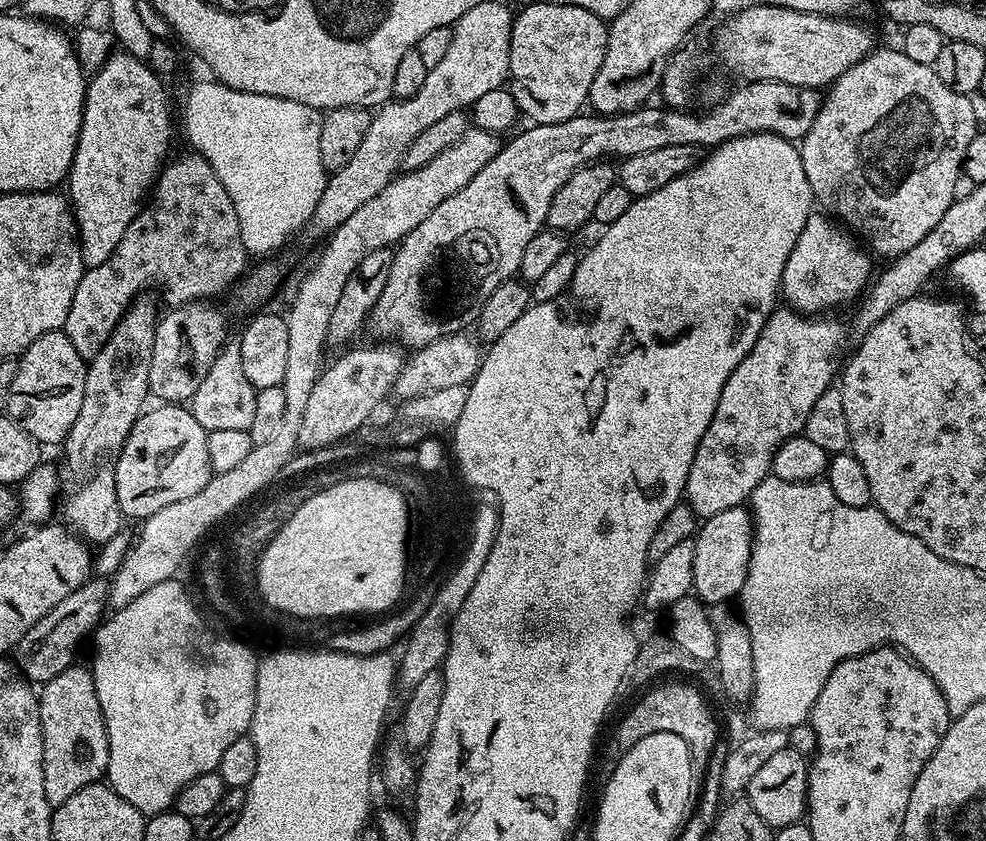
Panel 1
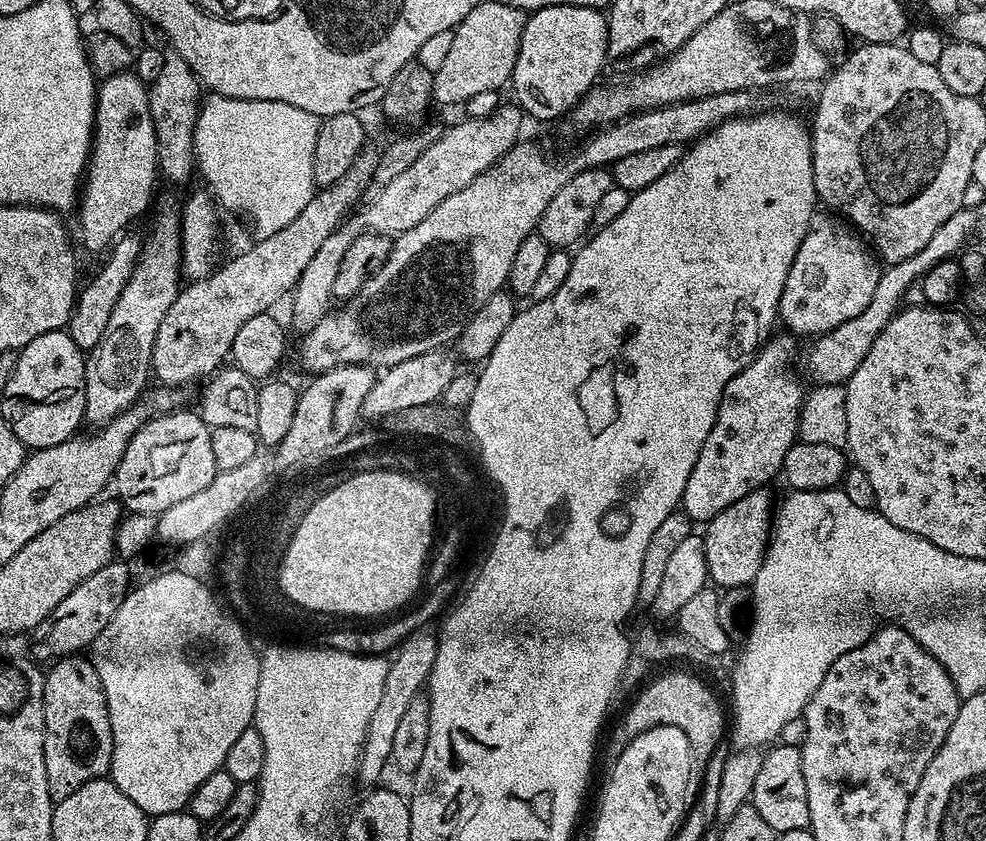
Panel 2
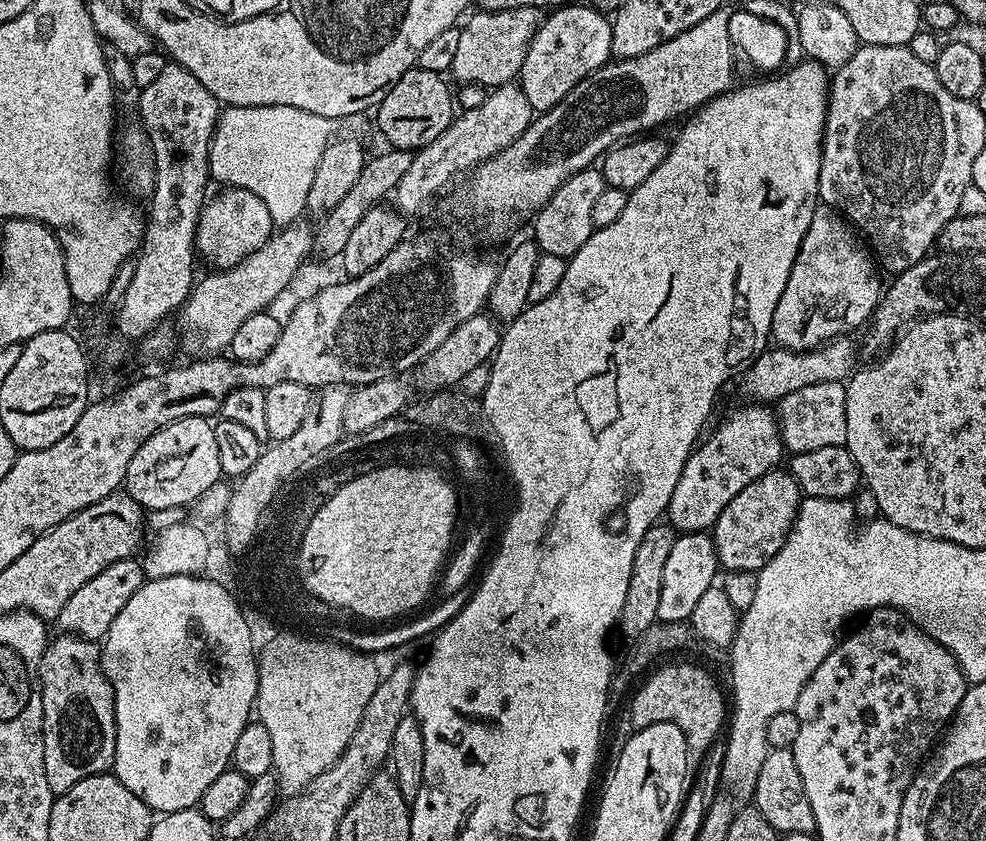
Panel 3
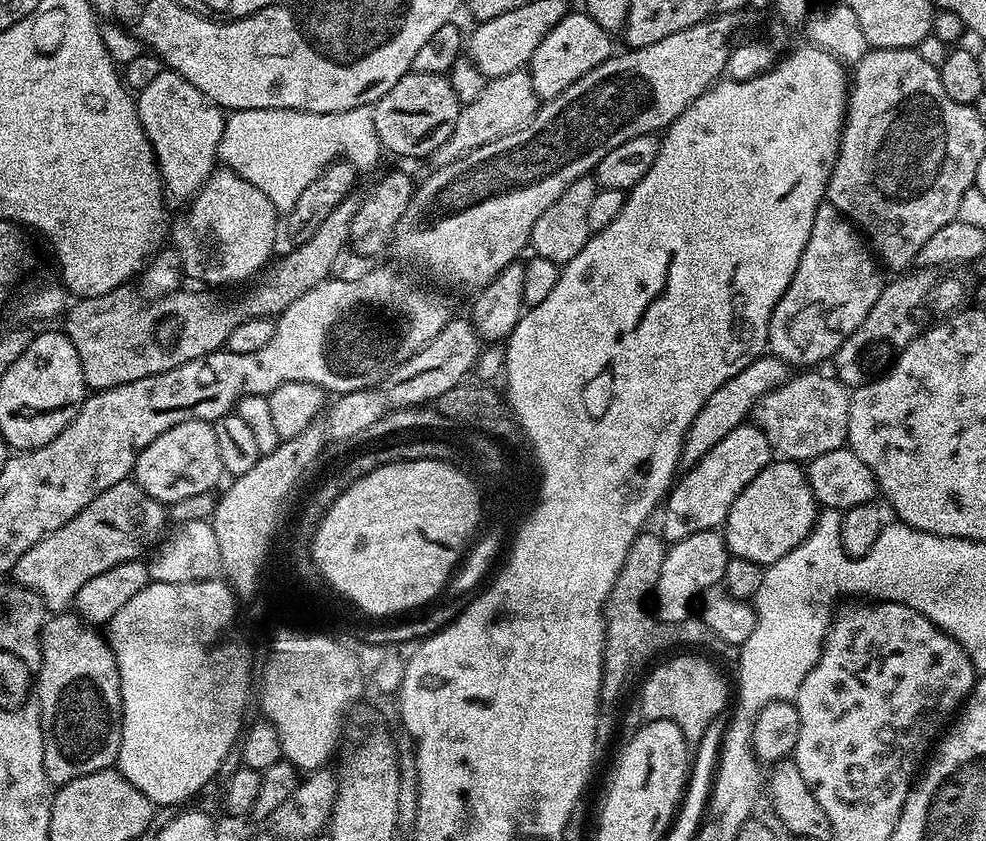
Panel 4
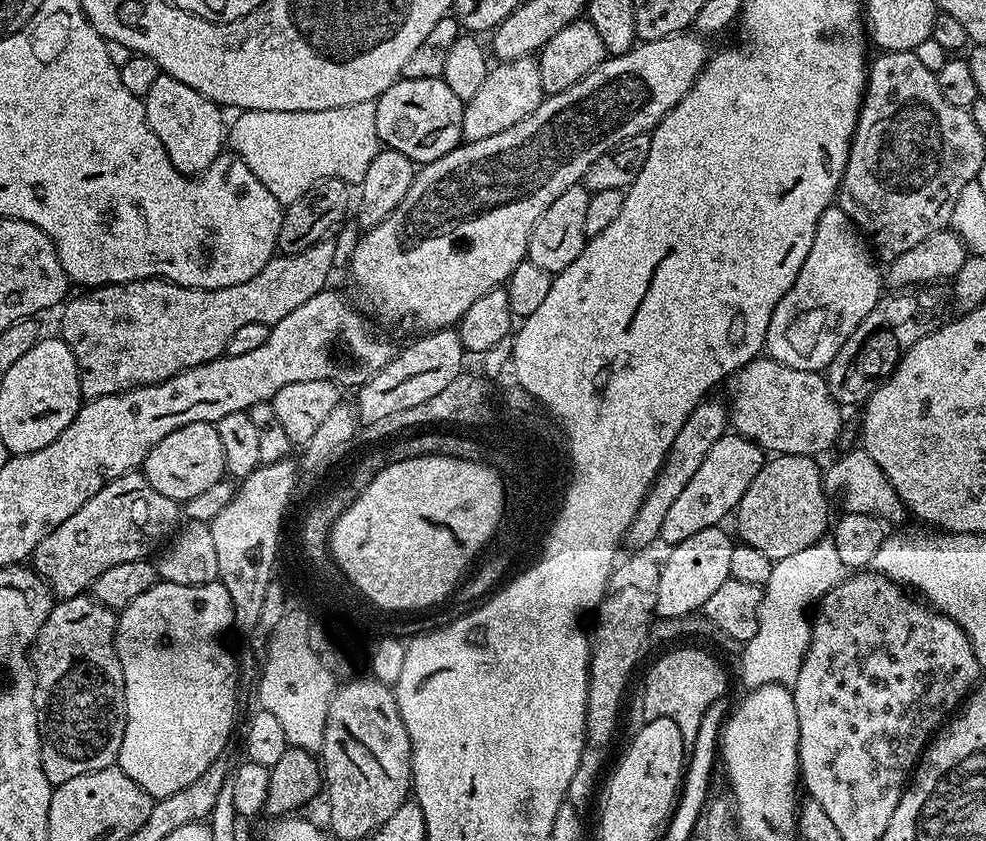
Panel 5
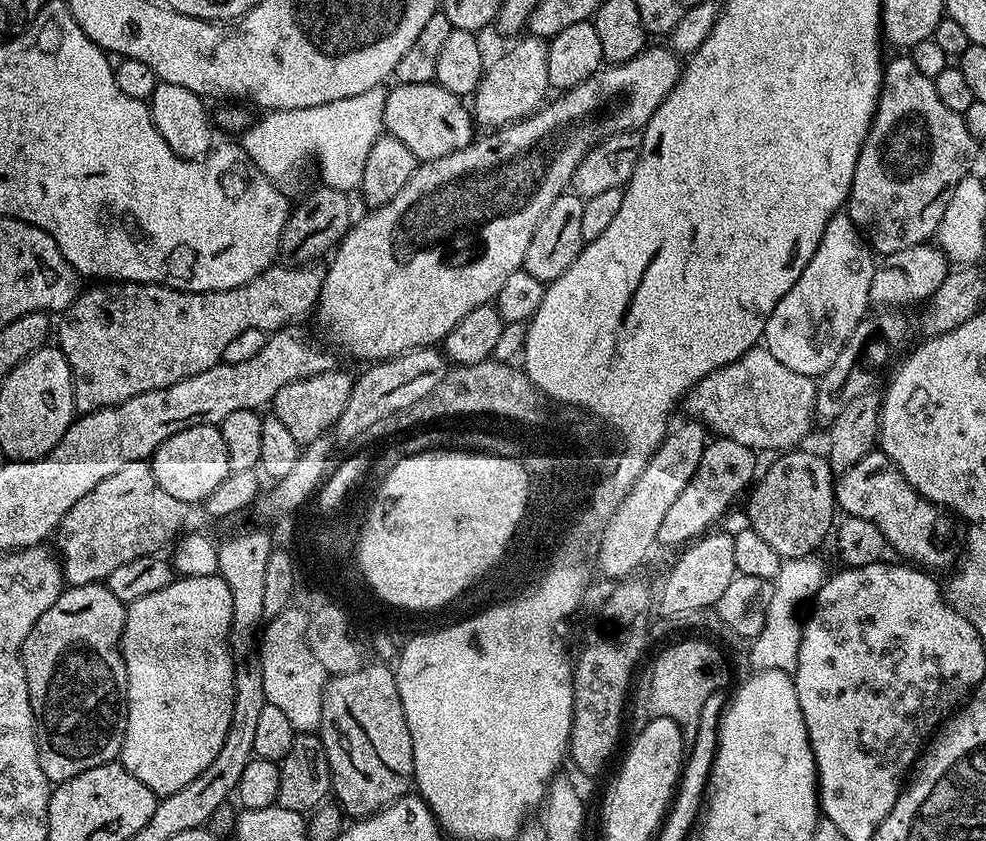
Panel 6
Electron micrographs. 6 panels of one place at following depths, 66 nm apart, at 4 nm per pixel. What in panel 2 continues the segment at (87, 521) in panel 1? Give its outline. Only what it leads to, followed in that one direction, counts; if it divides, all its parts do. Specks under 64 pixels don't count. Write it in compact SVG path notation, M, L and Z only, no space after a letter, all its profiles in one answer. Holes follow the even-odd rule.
M179 207L164 208L153 218L152 229L143 241L140 257L130 274L130 282L122 286L102 338L87 353L84 362L84 418L89 425L108 424L118 414L133 407L148 384L148 376L150 380L153 375L154 338L158 334L158 326L162 326L162 318L166 318L166 310L174 306L174 298L178 298L182 287L181 223Z

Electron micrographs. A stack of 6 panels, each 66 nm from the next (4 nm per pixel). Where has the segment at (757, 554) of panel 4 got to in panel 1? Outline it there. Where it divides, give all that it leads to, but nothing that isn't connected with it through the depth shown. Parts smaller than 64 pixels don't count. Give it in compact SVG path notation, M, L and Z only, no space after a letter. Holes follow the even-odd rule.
M741 506L722 510L707 517L697 527L692 540L694 546L694 578L692 587L695 595L705 605L726 604L735 601L746 582L746 574L752 557L752 514L747 507Z

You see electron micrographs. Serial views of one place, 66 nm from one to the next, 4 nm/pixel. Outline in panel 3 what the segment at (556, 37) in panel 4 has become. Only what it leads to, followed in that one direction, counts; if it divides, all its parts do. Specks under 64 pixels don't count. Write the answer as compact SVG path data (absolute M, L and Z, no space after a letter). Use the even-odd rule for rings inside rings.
M587 3L571 4L549 11L541 19L540 29L526 50L518 83L533 113L539 114L558 106L558 102L562 102L562 98L582 82L582 78L594 74L613 59L611 19Z

